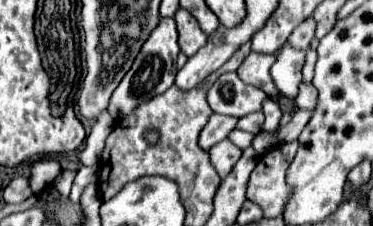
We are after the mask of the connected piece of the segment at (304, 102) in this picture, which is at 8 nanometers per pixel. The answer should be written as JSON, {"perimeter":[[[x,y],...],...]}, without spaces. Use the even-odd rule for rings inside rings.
{"perimeter":[[[301,83],[299,95],[295,97],[295,105],[299,109],[305,109],[305,111],[313,111],[317,107],[317,91],[313,89],[313,85]]]}

